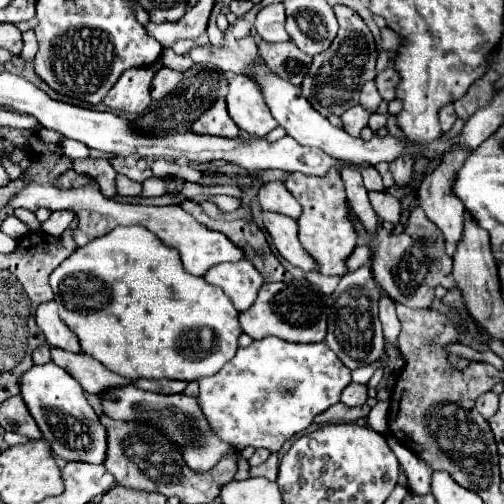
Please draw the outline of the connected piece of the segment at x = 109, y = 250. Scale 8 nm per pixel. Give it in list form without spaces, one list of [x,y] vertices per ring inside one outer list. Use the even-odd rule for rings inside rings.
[[[120,226],[92,240],[90,244],[76,248],[52,274],[50,286],[60,310],[60,318],[78,336],[82,352],[100,360],[108,370],[128,380],[138,378],[170,378],[170,380],[198,380],[216,374],[238,350],[238,336],[242,334],[238,324],[238,310],[228,296],[210,286],[204,278],[196,278],[182,268],[180,256],[174,248],[164,246],[152,232],[140,226]],[[204,326],[212,330],[214,348],[206,350],[202,358],[186,354],[192,334]]]

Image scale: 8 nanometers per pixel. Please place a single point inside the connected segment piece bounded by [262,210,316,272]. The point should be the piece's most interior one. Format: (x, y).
(282, 229)

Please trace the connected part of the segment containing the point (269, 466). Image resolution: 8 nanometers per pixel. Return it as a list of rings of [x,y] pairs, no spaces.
[[[273,452],[271,453],[270,457],[264,464],[261,464],[257,467],[250,468],[250,476],[251,477],[264,477],[269,480],[276,480],[278,475],[279,469],[279,460],[278,460],[278,453]]]

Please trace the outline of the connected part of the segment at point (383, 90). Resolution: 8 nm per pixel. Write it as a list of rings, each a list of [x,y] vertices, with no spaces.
[[[386,68],[384,72],[380,72],[376,76],[376,86],[378,86],[378,92],[384,100],[394,100],[396,98],[396,84],[400,84],[400,74],[394,70],[394,68]]]

